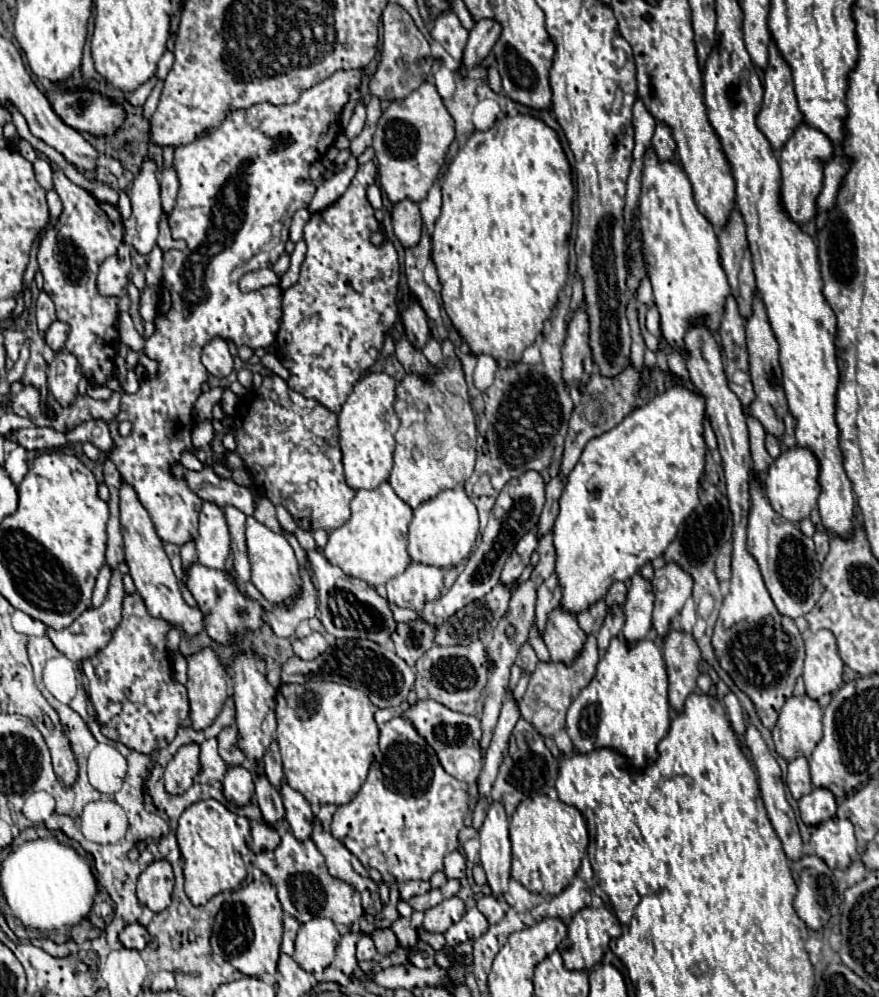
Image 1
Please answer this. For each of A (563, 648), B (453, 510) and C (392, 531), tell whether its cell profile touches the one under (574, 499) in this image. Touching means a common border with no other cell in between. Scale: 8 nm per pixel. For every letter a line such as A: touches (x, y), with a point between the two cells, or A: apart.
A: touches (566, 612)
B: apart
C: apart

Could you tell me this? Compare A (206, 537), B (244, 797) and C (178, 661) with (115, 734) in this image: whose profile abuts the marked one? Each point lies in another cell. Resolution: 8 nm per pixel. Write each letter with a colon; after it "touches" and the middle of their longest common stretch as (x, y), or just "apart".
A: apart
B: apart
C: touches (173, 674)

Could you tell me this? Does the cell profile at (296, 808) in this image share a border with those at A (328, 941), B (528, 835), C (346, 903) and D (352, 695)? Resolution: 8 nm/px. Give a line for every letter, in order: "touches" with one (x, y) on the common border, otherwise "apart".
A: apart
B: apart
C: touches (296, 837)
D: touches (301, 793)

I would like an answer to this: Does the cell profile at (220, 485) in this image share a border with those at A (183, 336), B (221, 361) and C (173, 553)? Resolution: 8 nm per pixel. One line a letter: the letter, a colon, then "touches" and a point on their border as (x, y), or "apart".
A: touches (183, 481)
B: apart
C: apart

